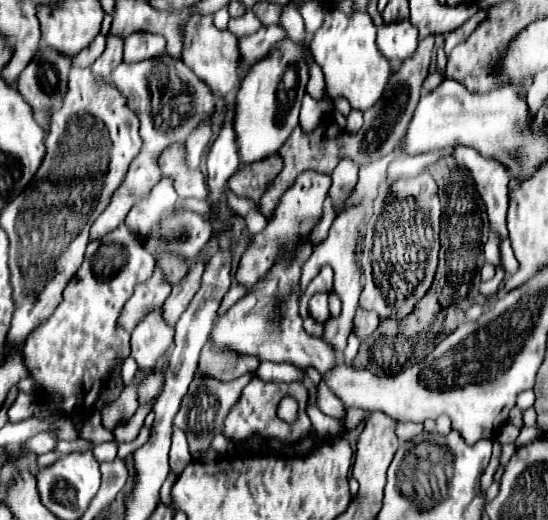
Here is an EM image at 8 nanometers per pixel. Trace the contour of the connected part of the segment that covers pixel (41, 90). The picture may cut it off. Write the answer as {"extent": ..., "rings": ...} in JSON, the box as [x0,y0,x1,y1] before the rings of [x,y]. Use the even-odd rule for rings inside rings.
{"extent":[16,45,72,121],"rings":[[[40,45],[38,53],[18,75],[16,87],[24,101],[32,107],[34,117],[40,121],[44,111],[54,111],[62,105],[66,95],[68,71],[72,67],[72,57]]]}

